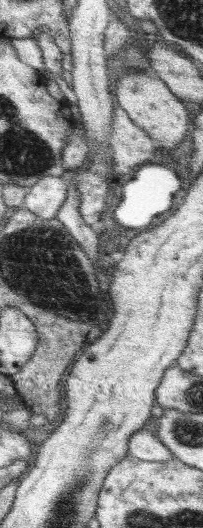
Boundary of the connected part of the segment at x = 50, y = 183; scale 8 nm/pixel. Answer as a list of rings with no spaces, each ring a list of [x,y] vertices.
[[[42,177],[29,187],[22,208],[43,219],[53,219],[66,200],[67,183],[65,177]]]

